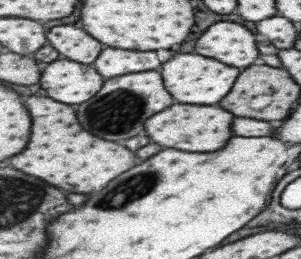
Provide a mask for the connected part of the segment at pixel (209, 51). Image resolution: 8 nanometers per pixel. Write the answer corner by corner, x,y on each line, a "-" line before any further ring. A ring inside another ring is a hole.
222,21
210,27
200,37
196,53
234,67
252,67
256,59
260,59
256,35
248,27
232,21

